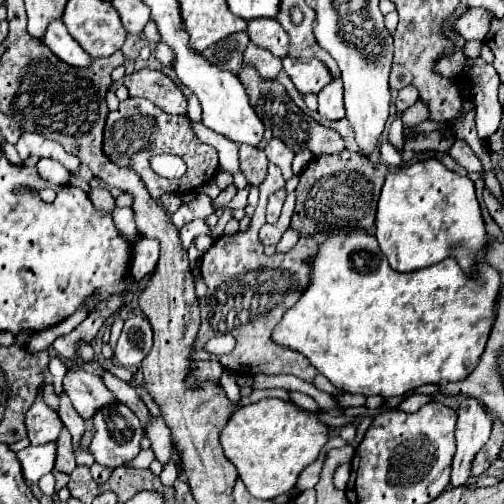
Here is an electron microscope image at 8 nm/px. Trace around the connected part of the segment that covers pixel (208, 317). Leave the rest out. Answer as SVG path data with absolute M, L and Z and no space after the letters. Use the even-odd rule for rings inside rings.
M276 164L268 166L266 180L258 186L260 190L260 204L256 206L248 230L240 230L232 236L220 236L212 248L202 256L202 276L208 286L208 294L200 298L202 310L202 324L198 332L198 340L194 344L194 358L196 360L218 360L222 366L228 366L236 374L252 376L256 372L264 374L294 374L306 382L312 382L318 376L318 370L310 366L304 354L288 350L286 346L278 346L272 340L272 330L282 320L282 314L290 306L302 298L306 286L310 284L310 258L318 252L318 244L310 236L300 236L298 244L284 254L264 254L264 246L258 240L258 232L266 223L266 202L268 196L284 188L284 178ZM220 334L232 334L236 338L236 348L230 354L214 356L204 350L204 344Z

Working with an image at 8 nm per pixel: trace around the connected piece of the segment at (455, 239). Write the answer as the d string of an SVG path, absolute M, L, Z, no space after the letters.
M436 158L414 162L406 170L390 172L378 200L376 238L390 266L398 272L432 266L446 258L456 244L458 260L470 260L470 256L474 256L476 262L482 262L488 236L472 180L448 170Z

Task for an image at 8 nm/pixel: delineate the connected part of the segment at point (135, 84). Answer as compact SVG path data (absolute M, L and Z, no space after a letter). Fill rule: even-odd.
M142 68L124 76L124 86L128 88L130 96L144 96L152 100L158 108L170 114L184 114L188 106L186 94L174 84L170 76L160 70ZM172 104L172 108L168 108Z

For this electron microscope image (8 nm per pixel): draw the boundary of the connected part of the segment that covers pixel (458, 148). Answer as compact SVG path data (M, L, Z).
M456 140L454 146L448 152L460 166L464 166L468 172L480 172L482 174L482 164L478 156L472 152L472 148L464 140Z

